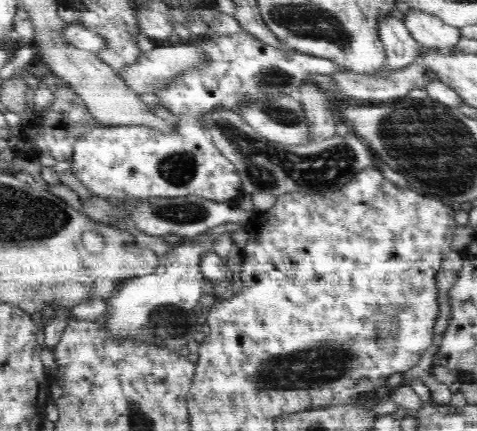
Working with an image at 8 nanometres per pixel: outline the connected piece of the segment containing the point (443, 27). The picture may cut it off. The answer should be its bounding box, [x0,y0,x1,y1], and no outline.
[404,10,461,51]

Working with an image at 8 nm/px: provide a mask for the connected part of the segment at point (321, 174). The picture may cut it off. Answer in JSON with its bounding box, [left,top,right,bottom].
[198,108,377,197]

